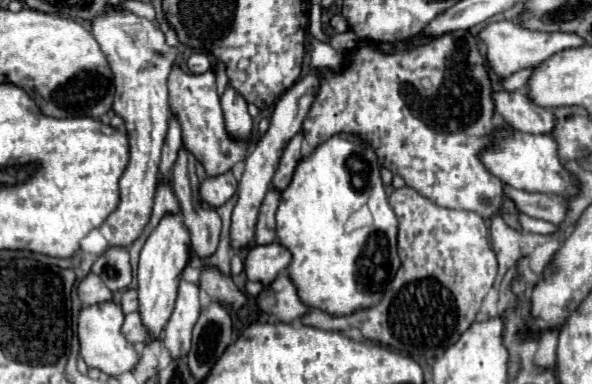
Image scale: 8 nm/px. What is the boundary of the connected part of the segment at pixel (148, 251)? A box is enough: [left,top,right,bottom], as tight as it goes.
[138,214,190,340]

